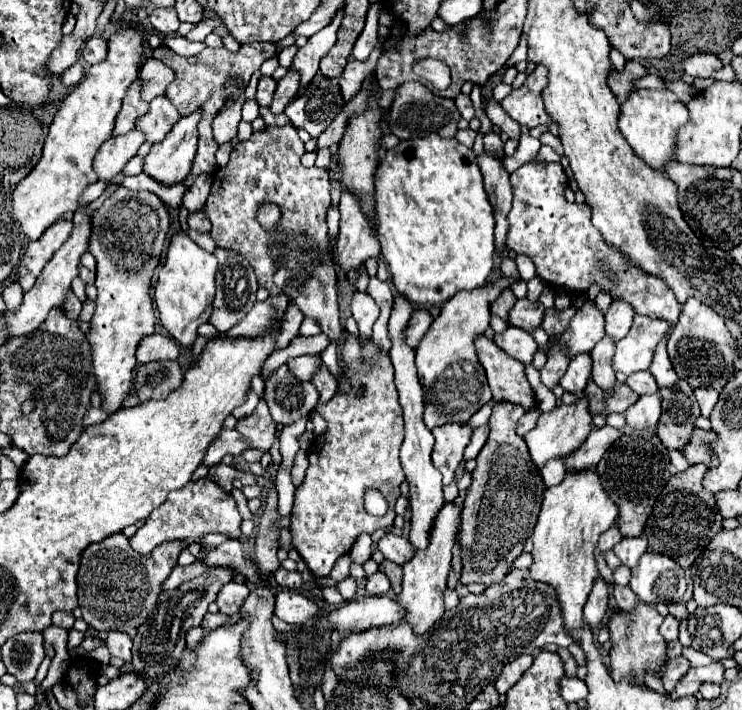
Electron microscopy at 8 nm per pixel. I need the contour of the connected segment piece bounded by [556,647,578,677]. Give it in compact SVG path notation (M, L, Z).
M560 647L557 651L564 662L565 674L569 677L576 677L577 663L569 653L567 648Z

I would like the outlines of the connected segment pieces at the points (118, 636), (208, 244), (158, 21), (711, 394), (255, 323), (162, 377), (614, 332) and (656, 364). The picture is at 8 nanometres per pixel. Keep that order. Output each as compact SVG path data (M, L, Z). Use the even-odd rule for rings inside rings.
M110 632L106 636L106 648L112 656L122 658L124 662L130 662L130 650L132 650L132 638L126 632Z
M190 230L188 236L190 236L190 238L192 238L200 248L206 248L208 252L214 252L214 250L216 250L216 244L214 244L214 240L212 240L210 234L198 234L198 232Z
M154 8L150 14L150 24L154 26L154 30L158 30L160 34L170 34L174 30L178 30L180 20L176 16L176 10L170 8Z
M696 388L694 390L696 394L696 400L700 404L700 410L702 410L702 416L708 418L714 410L714 406L718 404L718 392L714 388Z
M280 294L280 296L270 296L264 302L256 302L254 308L246 314L246 318L242 322L238 322L228 334L222 334L222 336L230 336L230 338L248 336L248 338L252 338L252 336L260 336L260 334L270 332L270 328L274 326L274 318L276 318L272 304L276 304L278 316L280 316L288 306L288 296Z
M176 360L148 362L134 370L134 392L140 402L166 398L174 388L182 384L182 370Z
M614 300L606 310L606 334L610 334L614 340L622 340L632 328L632 318L634 308L628 302Z
M662 340L656 348L656 354L654 354L654 362L650 366L650 372L654 374L656 382L660 388L672 388L678 384L678 376L668 360L668 354L666 354L666 342Z

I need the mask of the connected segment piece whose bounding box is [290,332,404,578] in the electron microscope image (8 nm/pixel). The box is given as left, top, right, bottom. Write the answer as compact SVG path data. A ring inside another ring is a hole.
M346 332L344 342L342 342L342 366L344 366L344 376L350 380L350 392L338 392L334 398L326 404L316 406L316 412L326 420L328 428L324 434L320 434L310 450L308 450L308 470L304 482L296 488L294 496L294 508L292 508L292 520L290 520L290 530L292 530L292 544L298 550L298 554L306 560L308 568L316 578L324 578L330 574L334 562L348 554L352 544L362 532L376 532L378 528L388 528L392 526L394 520L394 504L400 496L400 484L404 482L402 474L402 464L400 464L400 446L404 440L404 422L402 422L402 408L398 404L398 392L392 382L394 370L392 362L386 350L376 346L372 338L366 342L360 342L358 336L352 336ZM366 488L378 488L386 500L388 500L388 512L378 518L370 516L364 510L364 490Z

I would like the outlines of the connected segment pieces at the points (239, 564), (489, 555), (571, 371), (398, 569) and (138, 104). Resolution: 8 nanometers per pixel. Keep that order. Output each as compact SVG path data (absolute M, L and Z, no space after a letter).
M230 538L230 540L222 542L220 546L216 546L214 550L210 550L204 556L204 562L208 562L210 566L232 568L232 570L240 572L242 576L246 576L246 580L260 582L254 562L244 558L244 544L240 540L236 540L236 538Z
M510 402L494 404L490 416L490 436L486 446L476 456L476 468L472 472L474 480L468 488L462 524L460 524L460 546L462 546L462 584L498 584L512 570L510 564L510 548L514 544L524 544L540 514L540 504L544 498L544 482L540 470L534 466L528 446L524 438L514 436L506 444L500 444L498 438L494 442L494 414L524 414L522 406L514 406Z
M590 352L578 354L578 358L570 360L570 366L566 374L562 376L562 388L574 394L582 394L586 388L586 382L590 380L590 370L592 370L592 358Z
M384 560L380 564L380 570L390 578L390 584L392 584L392 590L394 594L398 594L402 590L402 566L390 562L390 560Z
M136 78L134 84L130 84L122 110L116 118L116 128L114 134L126 134L134 128L134 122L138 120L138 116L146 114L146 110L150 110L150 104L142 100L142 78Z

